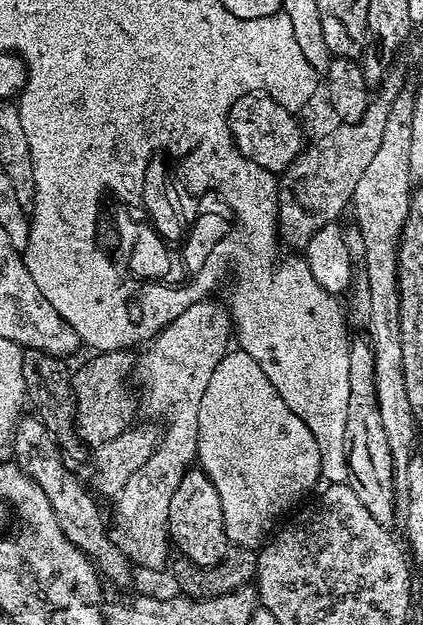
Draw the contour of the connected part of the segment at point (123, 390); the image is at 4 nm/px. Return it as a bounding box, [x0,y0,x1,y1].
[72,349,138,448]

